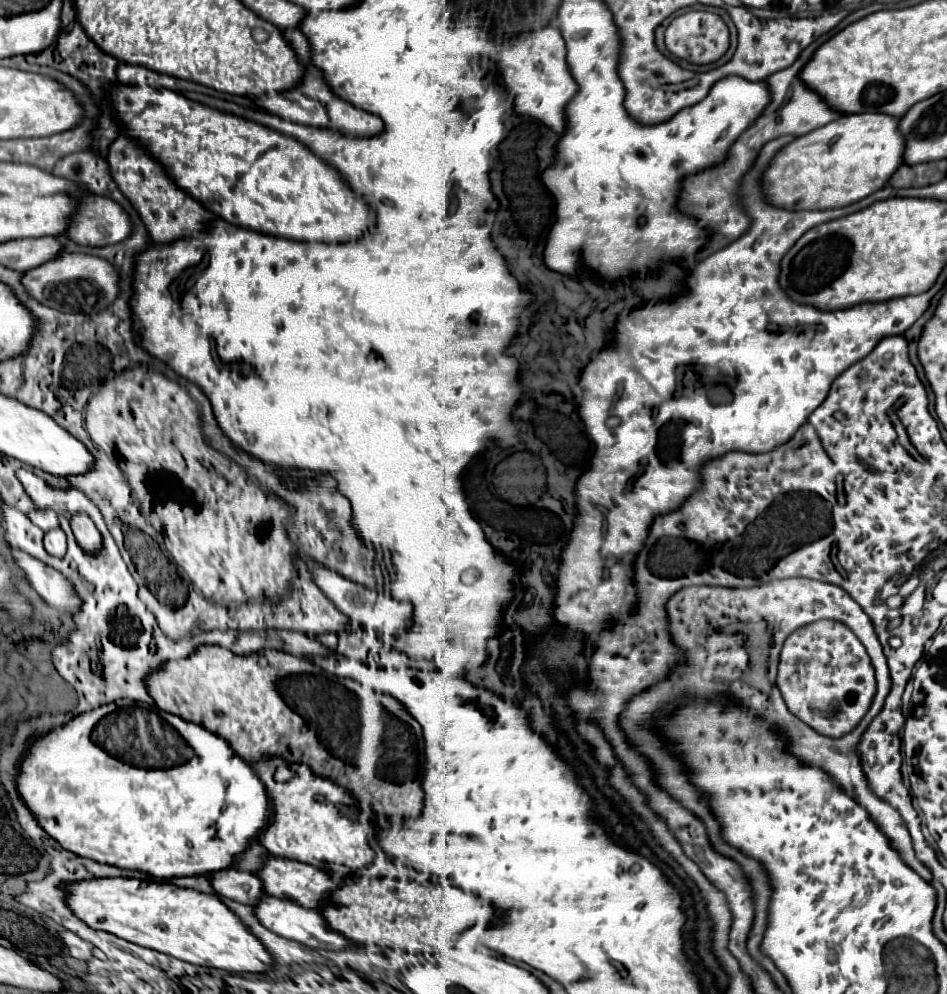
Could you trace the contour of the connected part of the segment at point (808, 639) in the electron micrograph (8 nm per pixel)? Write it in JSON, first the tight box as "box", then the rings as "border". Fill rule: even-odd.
{"box":[777,619,875,737],"border":[[[823,619],[803,625],[787,637],[781,649],[777,687],[787,709],[803,723],[821,735],[841,737],[867,713],[875,675],[871,659],[857,635],[843,623]]]}

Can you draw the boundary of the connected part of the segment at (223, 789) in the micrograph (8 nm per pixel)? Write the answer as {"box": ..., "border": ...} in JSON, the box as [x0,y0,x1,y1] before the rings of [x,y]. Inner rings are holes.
{"box":[17,705,271,879],"border":[[[105,705],[97,711],[75,717],[65,727],[57,727],[55,731],[37,737],[31,749],[25,753],[19,765],[21,773],[17,777],[17,787],[27,807],[37,815],[37,821],[41,821],[41,827],[53,839],[57,839],[61,847],[73,851],[75,855],[121,869],[137,869],[153,875],[155,879],[213,875],[217,871],[235,867],[237,857],[247,851],[249,841],[259,837],[271,819],[265,785],[261,783],[253,767],[247,765],[239,755],[235,755],[225,739],[205,731],[201,725],[183,721],[177,715],[153,711],[153,717],[157,717],[157,721],[151,723],[151,711],[145,711],[145,731],[145,725],[137,723],[139,715],[145,717],[143,709],[133,707],[133,723],[131,717],[125,717],[121,713],[119,705],[111,715],[109,709],[111,707]]]}

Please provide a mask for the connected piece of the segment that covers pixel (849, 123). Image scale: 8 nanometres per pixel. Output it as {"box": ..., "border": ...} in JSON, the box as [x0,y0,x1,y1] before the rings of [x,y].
{"box":[763,113,905,209],"border":[[[885,113],[841,115],[841,119],[819,127],[817,131],[797,137],[793,143],[789,143],[775,155],[773,163],[763,175],[763,187],[769,201],[785,209],[833,209],[851,205],[883,189],[893,177],[893,173],[905,163],[905,137],[899,131],[899,121],[899,117]]]}

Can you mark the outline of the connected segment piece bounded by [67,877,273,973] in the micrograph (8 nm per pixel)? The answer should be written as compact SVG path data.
M121 877L71 883L67 891L67 903L81 921L135 945L167 953L191 965L229 973L267 973L273 967L273 957L265 945L215 895L173 887L169 883L143 883Z

